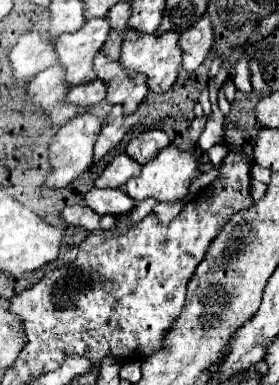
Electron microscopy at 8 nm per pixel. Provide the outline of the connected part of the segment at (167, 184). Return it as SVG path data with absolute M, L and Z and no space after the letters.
M168 146L162 152L158 152L158 156L154 160L144 164L142 174L138 178L130 178L124 184L124 190L136 202L146 200L146 198L154 198L158 202L176 202L176 200L182 200L188 194L190 182L198 174L200 174L198 172L198 158L194 158L190 152L182 152L178 148Z

